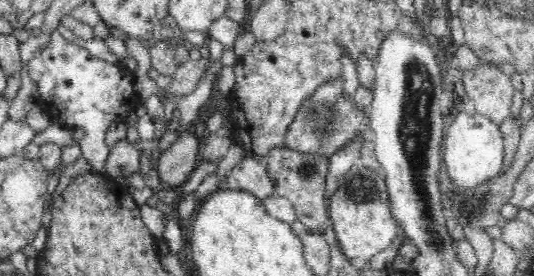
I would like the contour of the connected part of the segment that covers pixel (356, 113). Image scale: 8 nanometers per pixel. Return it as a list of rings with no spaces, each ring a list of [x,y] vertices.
[[[339,76],[322,82],[320,87],[315,87],[310,95],[301,99],[294,121],[288,126],[283,147],[301,154],[330,159],[355,138],[369,134],[369,127],[369,108],[361,109],[355,105],[353,98],[345,96],[345,80],[343,76]]]

